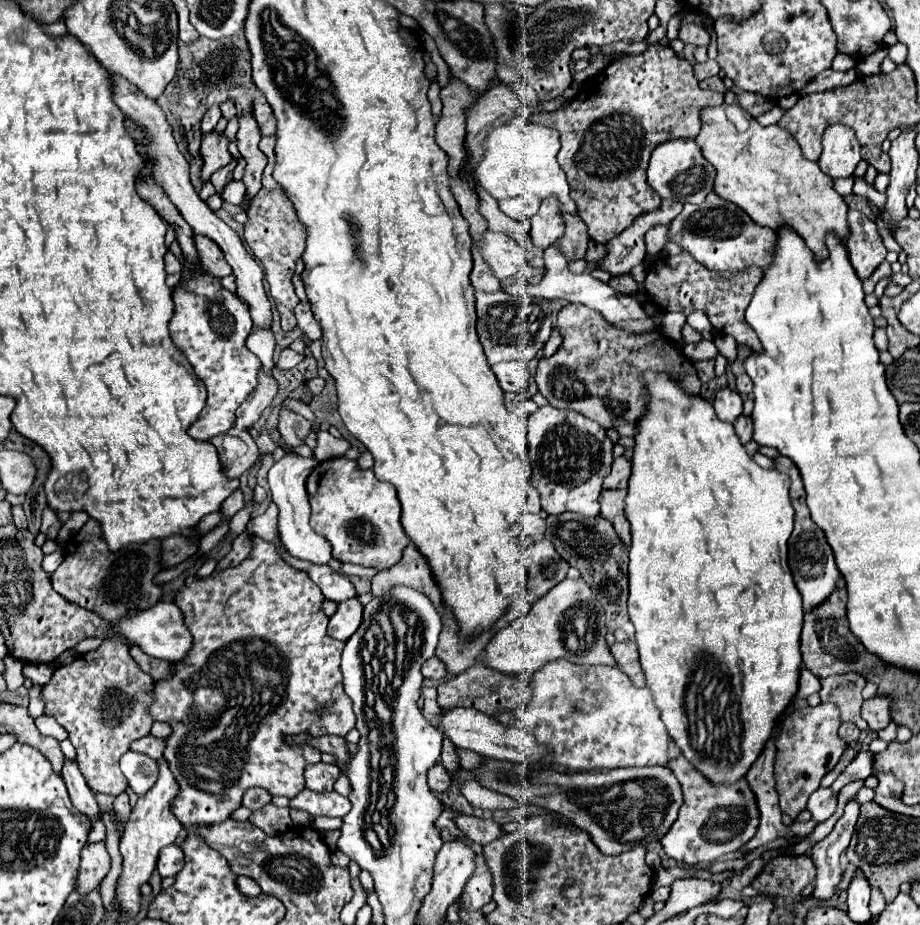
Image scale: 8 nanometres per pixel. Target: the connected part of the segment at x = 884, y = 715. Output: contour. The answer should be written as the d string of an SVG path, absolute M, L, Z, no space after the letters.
M877 694L863 702L861 718L869 724L871 730L881 730L891 722L891 708L893 708L891 696Z

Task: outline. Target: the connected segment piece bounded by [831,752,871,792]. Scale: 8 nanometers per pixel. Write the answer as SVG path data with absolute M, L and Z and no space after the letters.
M859 752L855 756L855 760L839 774L839 778L831 784L833 792L839 792L845 784L853 782L853 780L865 780L867 776L871 776L871 752Z

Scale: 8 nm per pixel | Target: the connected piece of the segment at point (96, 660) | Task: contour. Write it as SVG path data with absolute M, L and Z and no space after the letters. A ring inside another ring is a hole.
M103 642L97 650L79 654L71 664L57 666L49 684L43 686L43 700L45 700L45 714L53 716L69 734L71 744L77 750L77 762L81 774L85 776L89 788L93 792L117 796L127 790L127 780L119 770L119 758L129 750L131 742L149 734L153 726L153 718L149 714L151 704L155 702L153 694L153 678L145 674L137 662L129 654L129 646L123 642Z

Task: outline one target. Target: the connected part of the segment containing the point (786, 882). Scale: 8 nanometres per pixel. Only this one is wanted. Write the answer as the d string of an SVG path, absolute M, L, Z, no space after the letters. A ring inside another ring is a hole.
M777 856L751 882L751 888L759 890L759 892L765 892L769 898L777 898L777 896L795 898L795 896L801 896L803 888L807 884L811 884L813 880L815 880L815 866L813 866L809 856Z

